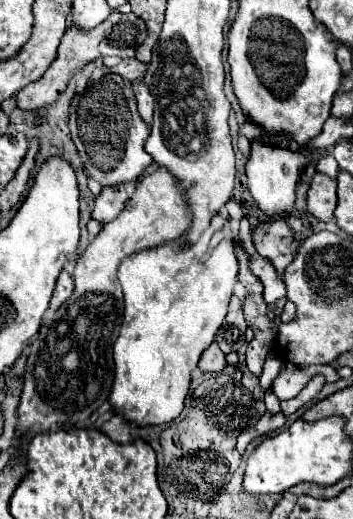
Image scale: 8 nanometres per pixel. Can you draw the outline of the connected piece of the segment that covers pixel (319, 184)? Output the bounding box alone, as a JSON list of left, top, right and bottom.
[307,174,337,222]

